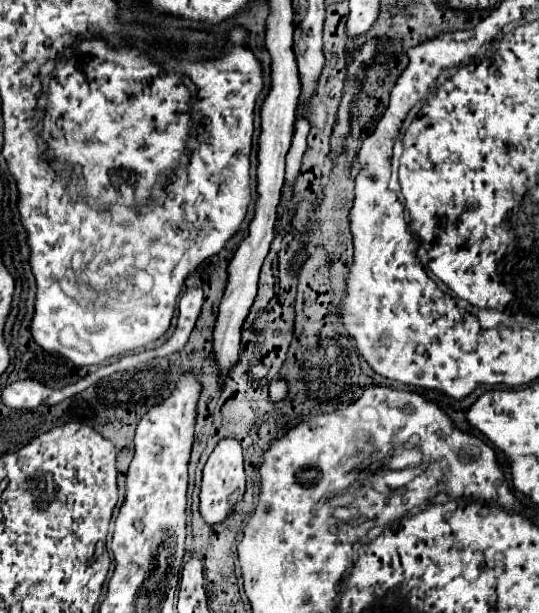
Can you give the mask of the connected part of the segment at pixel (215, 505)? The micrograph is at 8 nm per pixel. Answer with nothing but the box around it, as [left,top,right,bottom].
[201,438,245,524]

